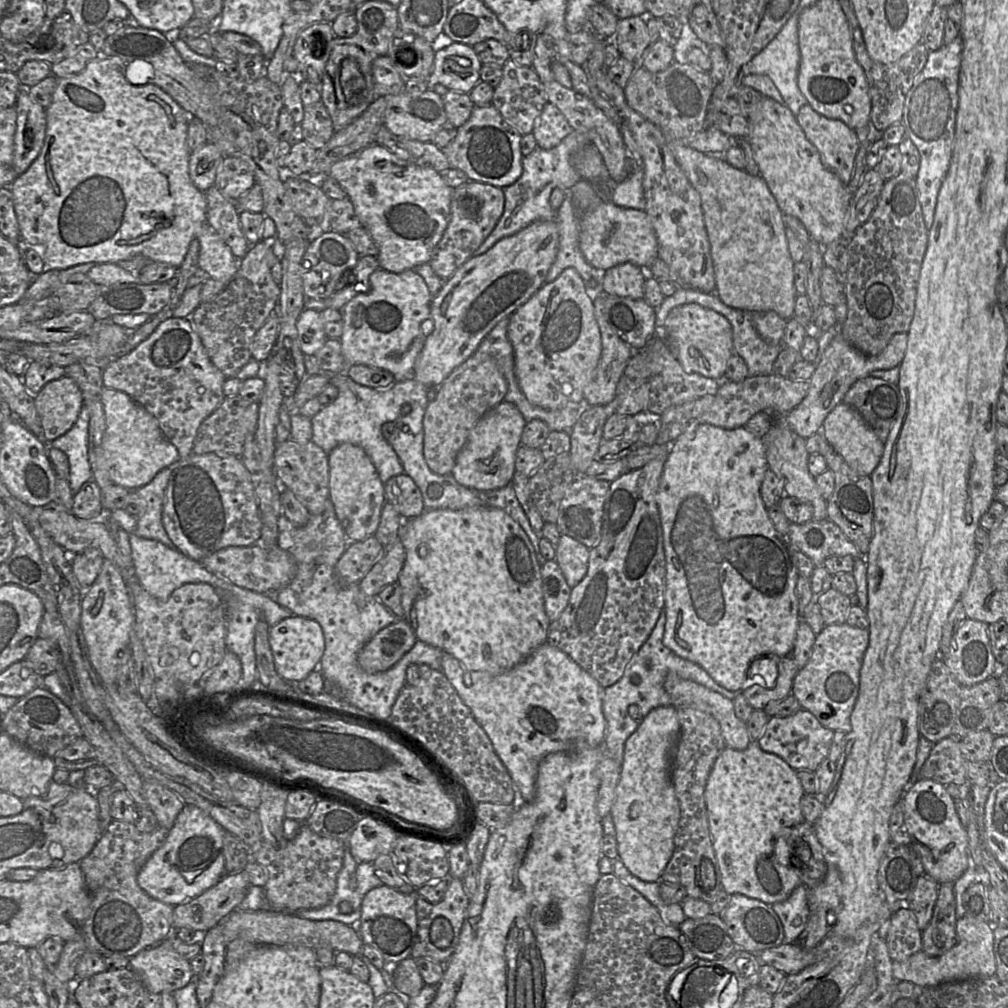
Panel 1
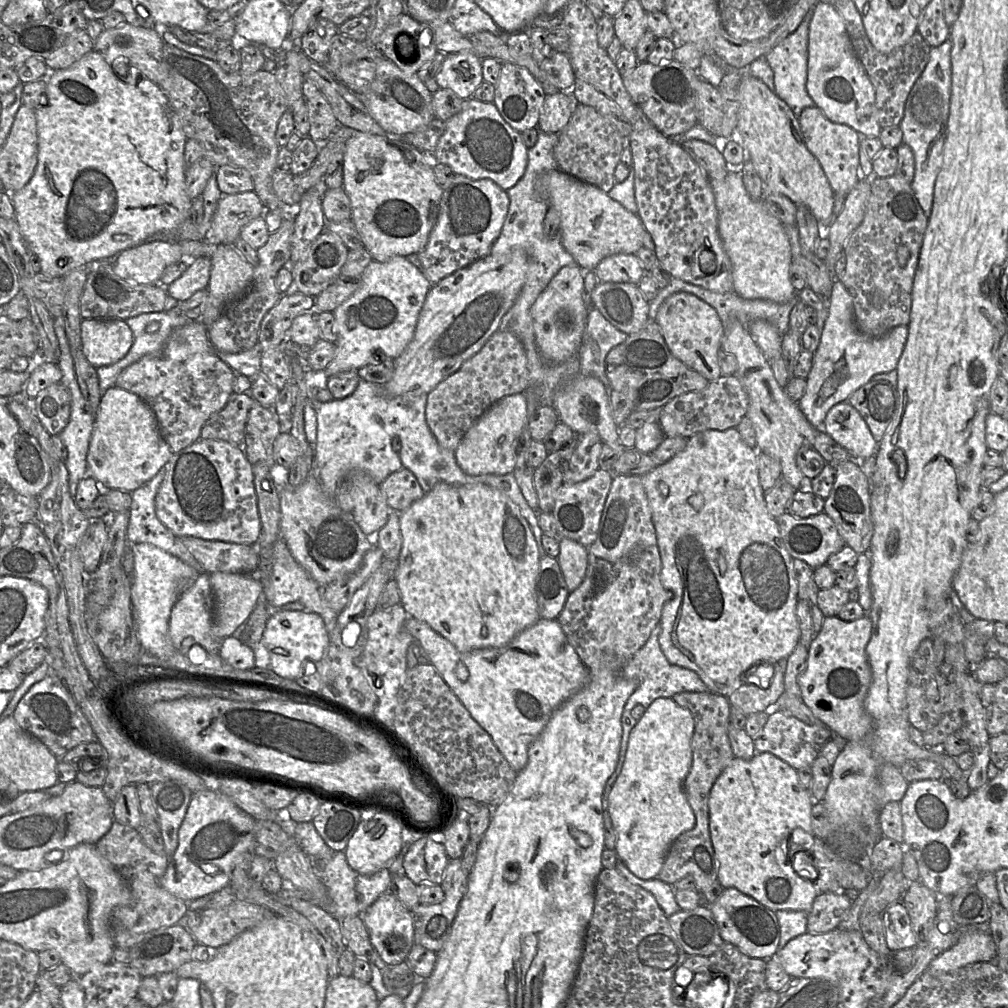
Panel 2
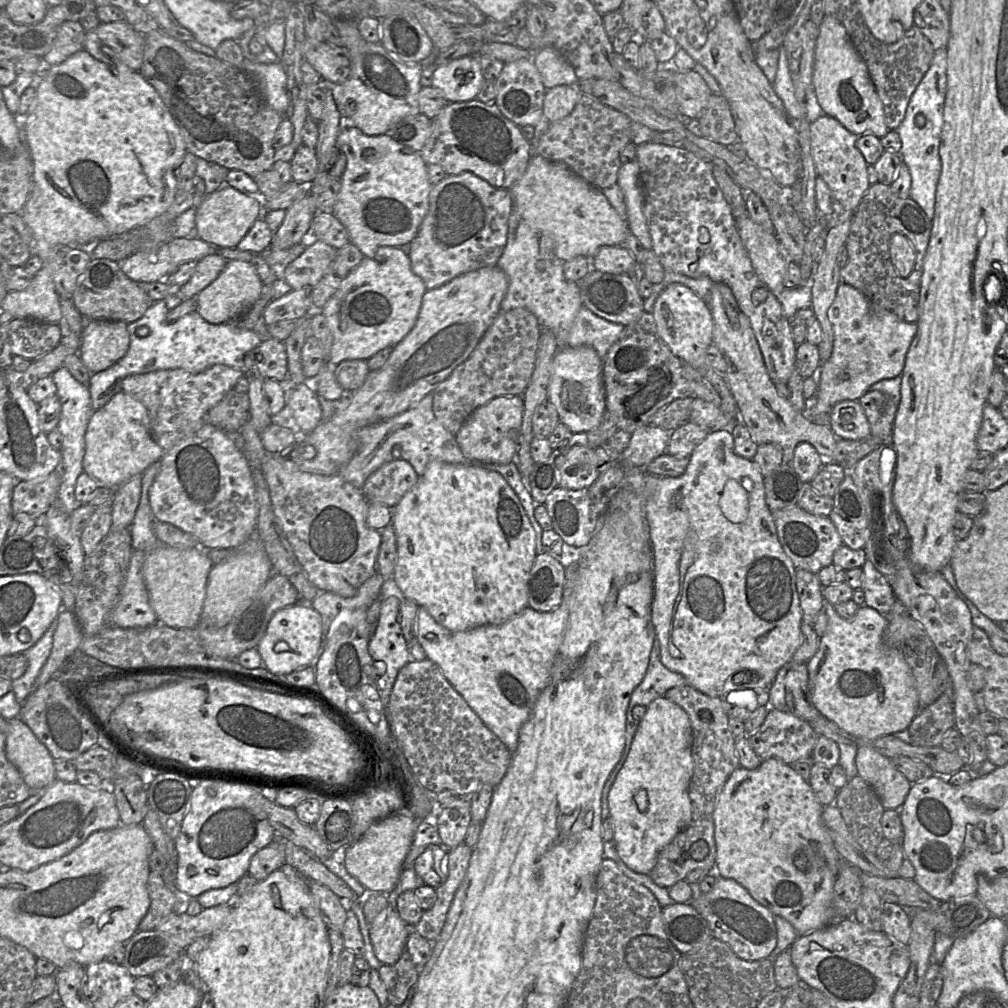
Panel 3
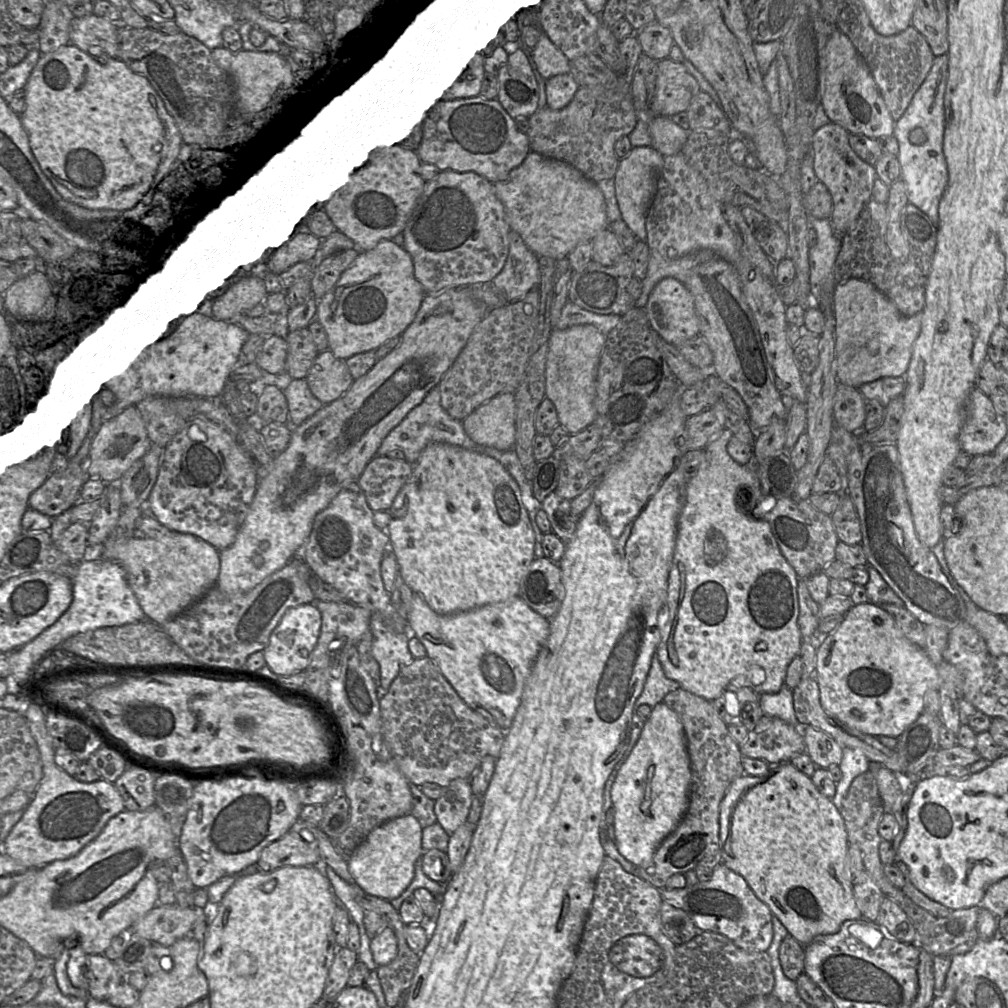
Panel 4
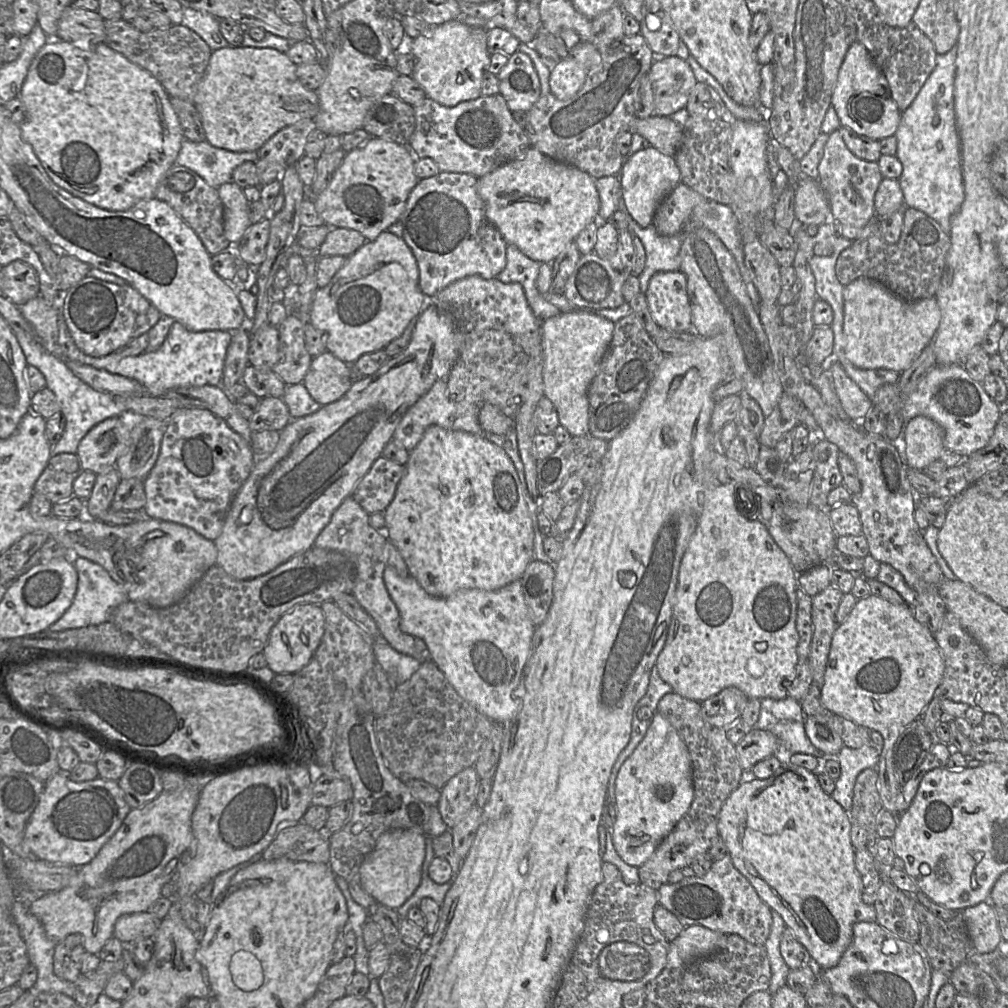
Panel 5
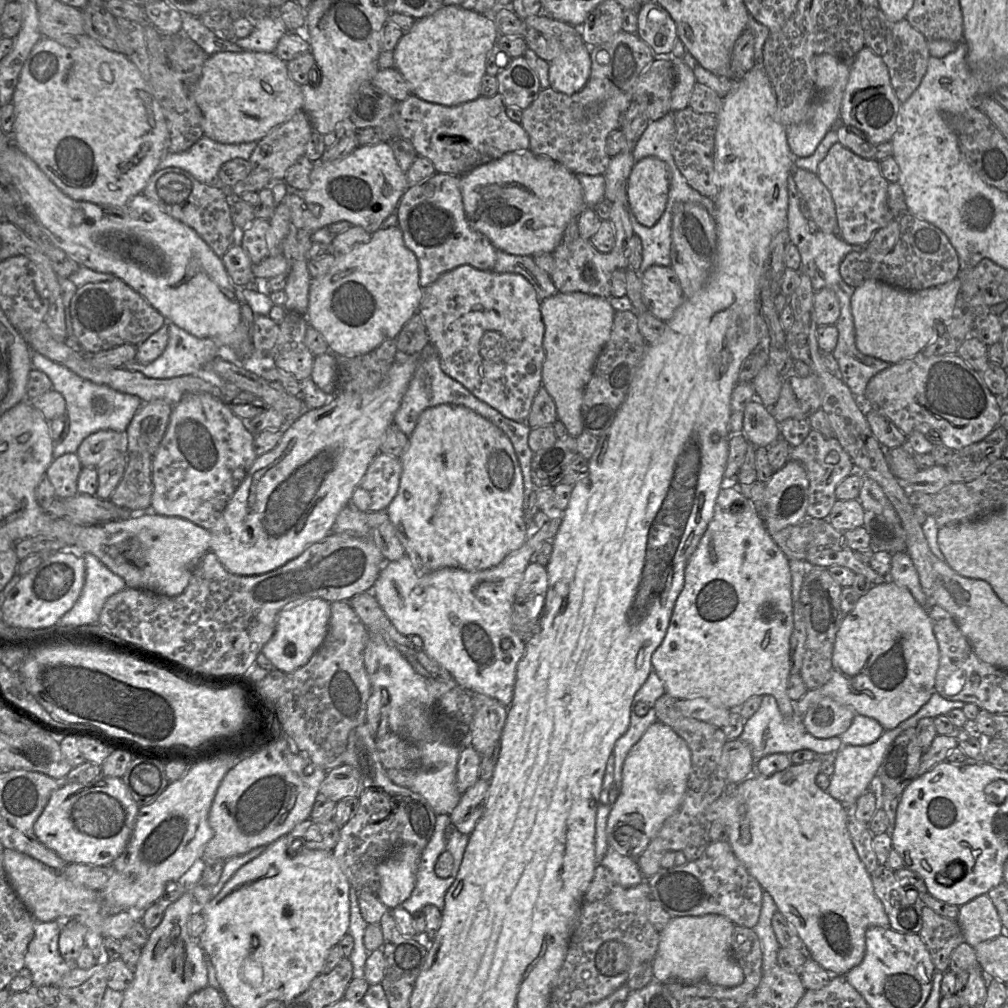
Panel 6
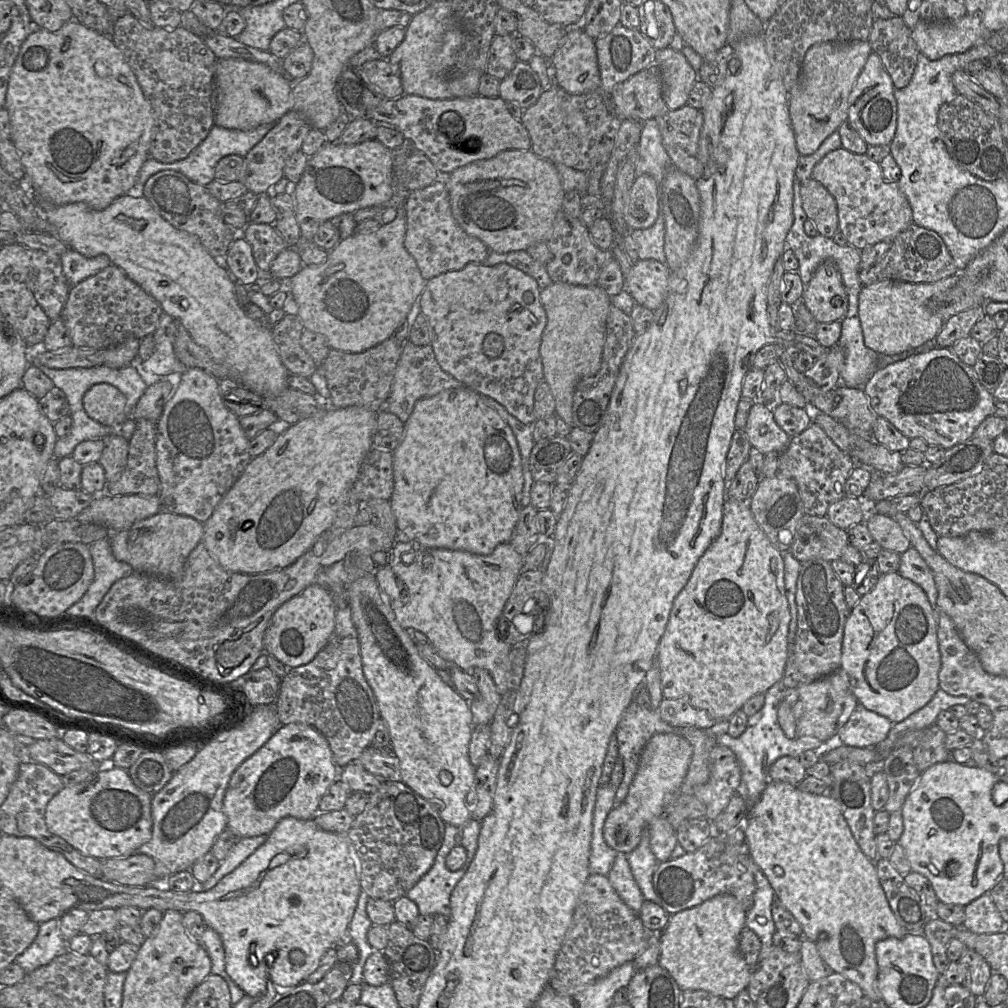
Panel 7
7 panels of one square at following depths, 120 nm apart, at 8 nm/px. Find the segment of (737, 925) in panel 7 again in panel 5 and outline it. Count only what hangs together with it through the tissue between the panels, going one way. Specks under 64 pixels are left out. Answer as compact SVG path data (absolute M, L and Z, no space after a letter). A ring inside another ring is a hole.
M701 925L686 926L679 936L670 942L666 967L681 967L712 955L720 948L720 938L724 935Z

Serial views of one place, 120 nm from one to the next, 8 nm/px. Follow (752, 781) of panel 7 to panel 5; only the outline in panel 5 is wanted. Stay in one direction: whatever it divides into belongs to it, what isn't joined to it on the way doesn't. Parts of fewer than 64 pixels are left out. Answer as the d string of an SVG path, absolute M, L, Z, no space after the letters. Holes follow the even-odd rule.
M790 696L782 700L763 698L760 700L760 714L753 728L774 734L780 745L783 758L786 755L804 753L820 760L825 756L813 746L804 729L805 715L800 702Z

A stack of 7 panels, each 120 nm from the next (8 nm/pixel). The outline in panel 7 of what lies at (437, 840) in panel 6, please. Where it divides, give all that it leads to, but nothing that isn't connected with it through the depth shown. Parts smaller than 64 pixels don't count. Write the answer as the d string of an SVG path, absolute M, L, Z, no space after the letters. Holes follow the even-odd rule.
M446 824L443 843L429 871L407 892L406 897L415 902L421 915L451 915L450 896L464 876L470 862L462 869L450 871L445 864L449 851L459 845L461 828Z

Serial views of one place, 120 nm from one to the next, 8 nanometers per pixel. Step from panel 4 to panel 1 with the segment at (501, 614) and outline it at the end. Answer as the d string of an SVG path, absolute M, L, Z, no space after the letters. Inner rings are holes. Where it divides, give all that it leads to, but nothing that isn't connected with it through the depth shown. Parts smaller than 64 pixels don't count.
M548 642L503 674L468 671L472 683L470 687L464 684L463 666L446 652L441 655L441 672L490 739L514 783L521 803L534 800L538 769L545 756L598 748L604 744L604 688L565 652Z

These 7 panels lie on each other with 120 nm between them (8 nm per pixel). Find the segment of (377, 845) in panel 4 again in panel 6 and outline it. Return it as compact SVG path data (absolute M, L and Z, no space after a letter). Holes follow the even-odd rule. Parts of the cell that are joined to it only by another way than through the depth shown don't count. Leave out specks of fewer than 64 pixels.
M402 845L378 865L380 887L376 895L388 909L401 906L410 897L421 852L414 845Z

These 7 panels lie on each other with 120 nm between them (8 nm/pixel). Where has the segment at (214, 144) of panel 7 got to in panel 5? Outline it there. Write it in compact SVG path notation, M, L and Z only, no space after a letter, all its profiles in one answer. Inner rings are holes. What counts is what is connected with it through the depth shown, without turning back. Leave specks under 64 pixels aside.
M184 138L175 165L189 168L209 186L218 188L232 181L236 167L246 161L256 163L257 160L256 151L231 152L212 146L207 140L192 142Z

